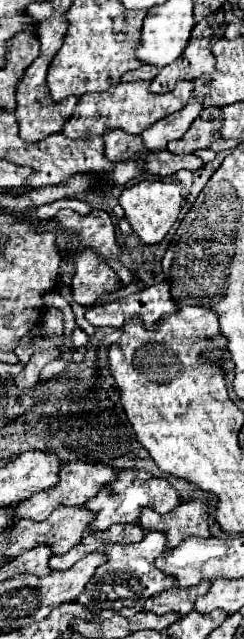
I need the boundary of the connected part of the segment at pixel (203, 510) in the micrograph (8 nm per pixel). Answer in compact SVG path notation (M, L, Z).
M195 499L181 503L173 513L159 515L153 509L143 509L139 523L147 531L163 531L167 533L167 547L177 547L185 537L211 537L209 531L209 501Z

